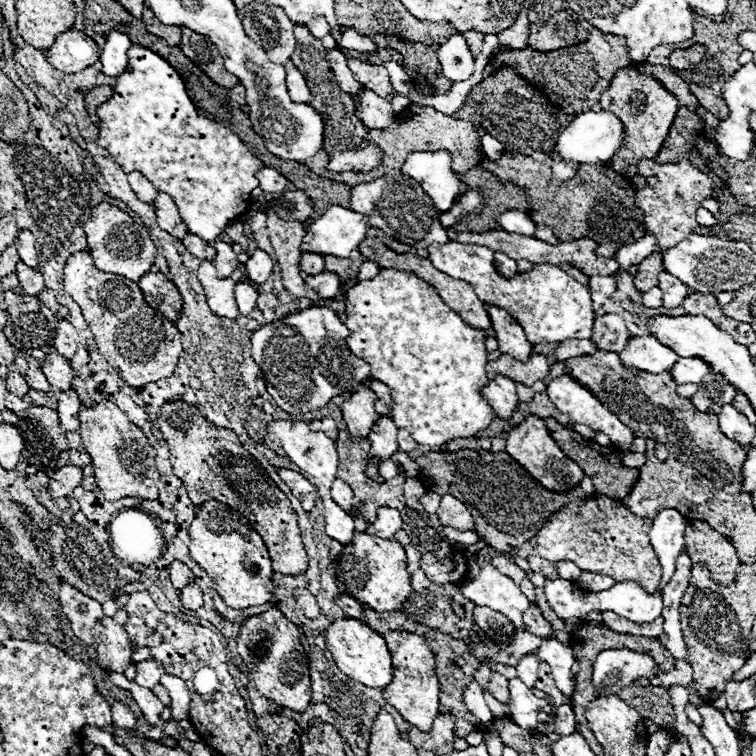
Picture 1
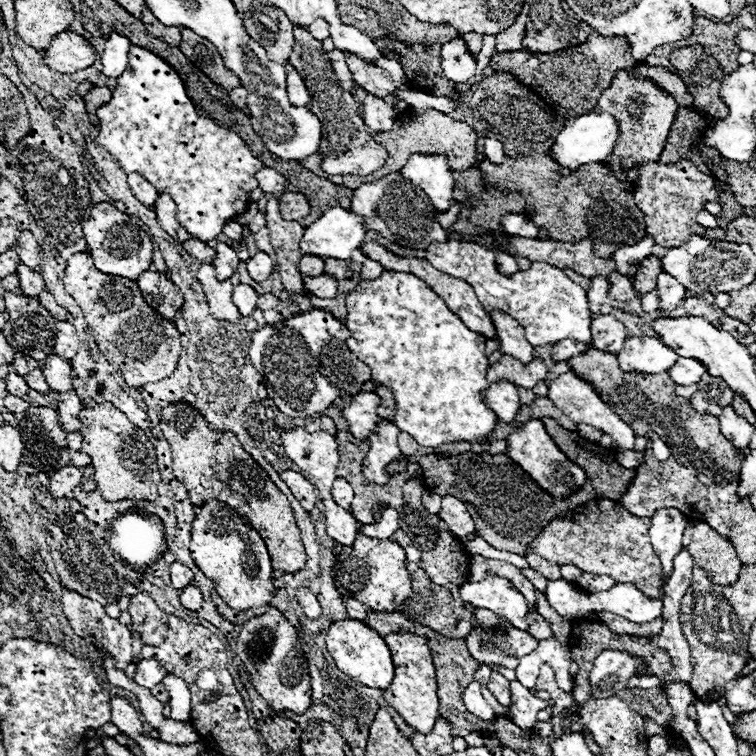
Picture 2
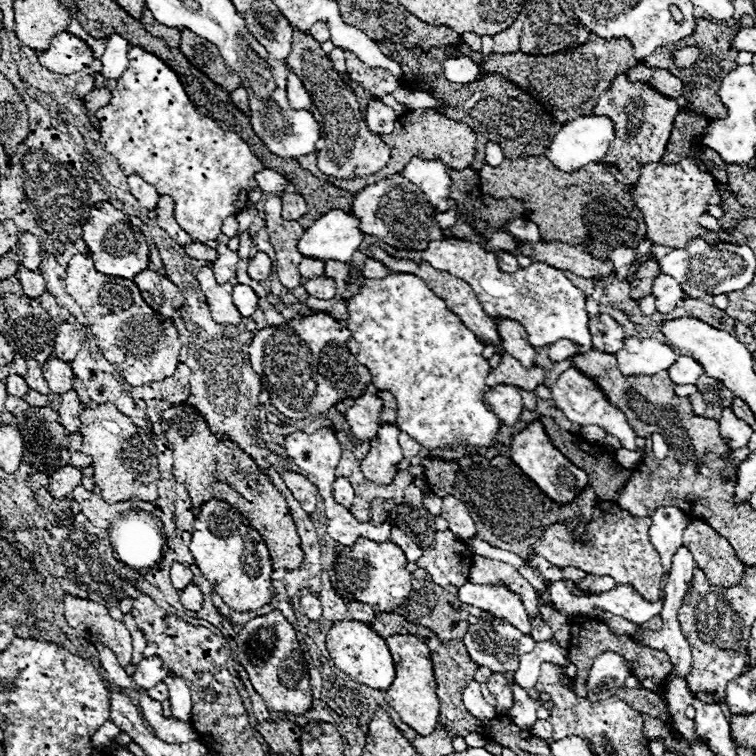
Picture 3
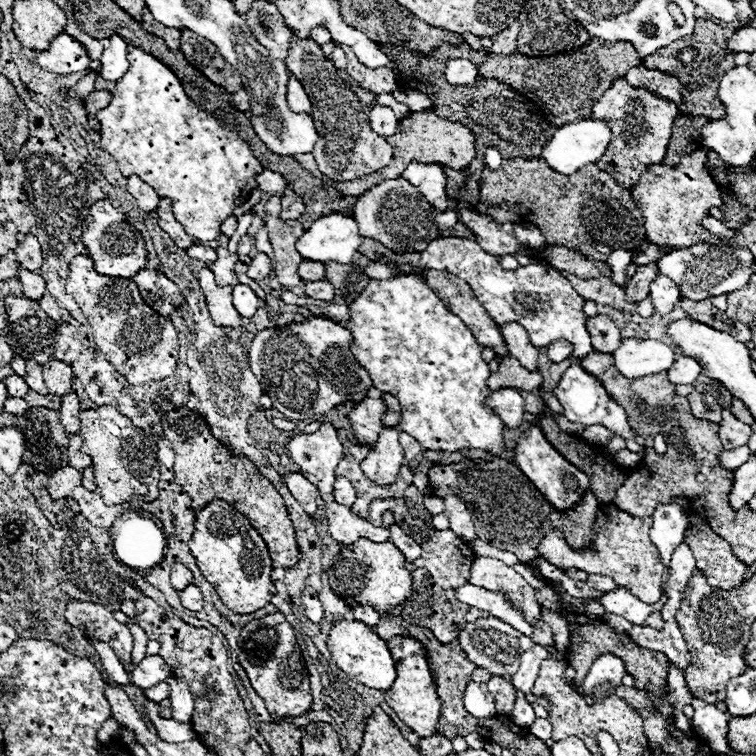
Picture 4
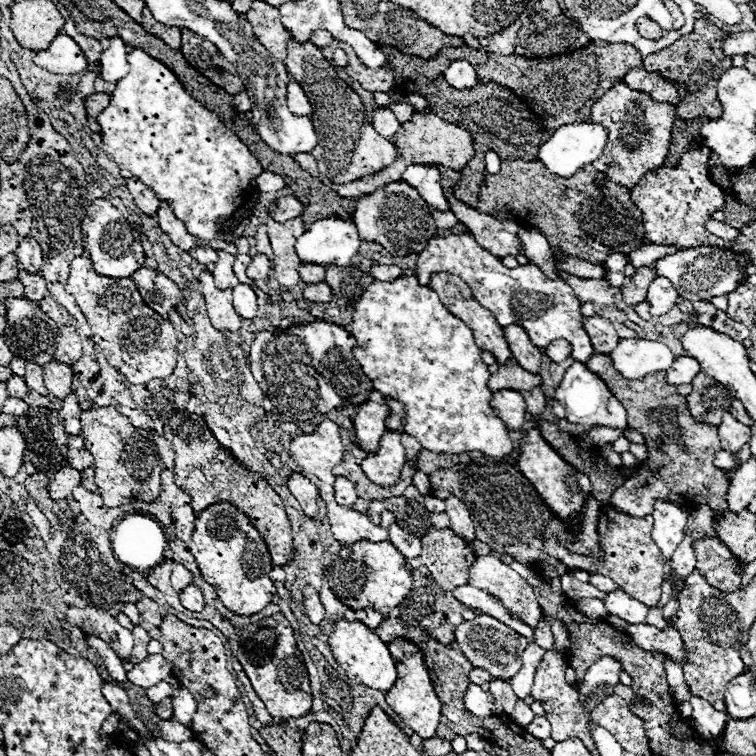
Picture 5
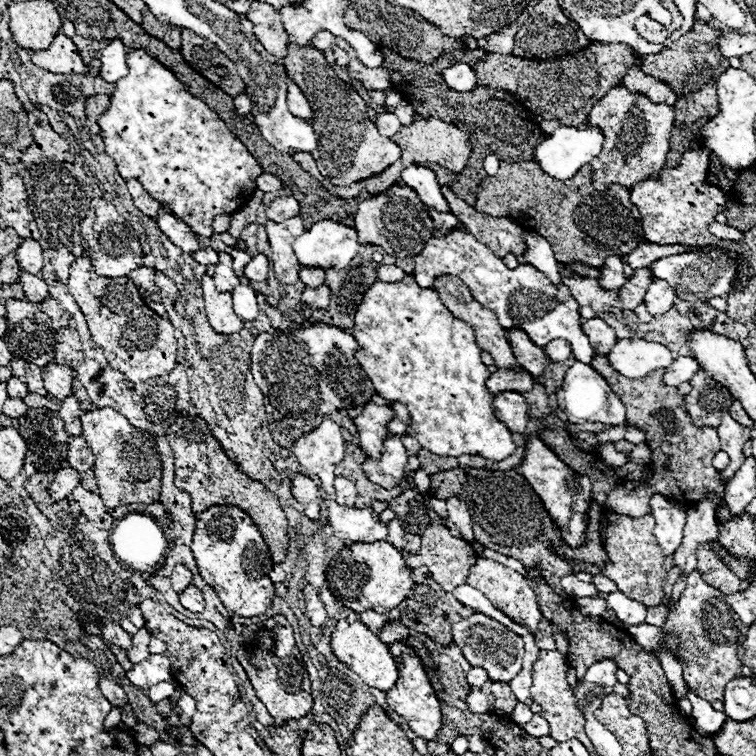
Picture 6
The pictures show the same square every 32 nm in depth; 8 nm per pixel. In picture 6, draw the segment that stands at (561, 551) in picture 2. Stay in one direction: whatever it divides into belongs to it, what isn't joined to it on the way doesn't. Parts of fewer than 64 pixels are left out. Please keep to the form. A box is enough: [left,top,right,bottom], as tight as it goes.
[600,512,666,606]

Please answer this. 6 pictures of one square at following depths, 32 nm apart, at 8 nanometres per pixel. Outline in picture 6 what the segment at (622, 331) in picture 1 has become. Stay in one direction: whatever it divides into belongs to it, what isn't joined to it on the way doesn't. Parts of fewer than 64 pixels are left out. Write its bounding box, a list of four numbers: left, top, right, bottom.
[582,318,616,354]

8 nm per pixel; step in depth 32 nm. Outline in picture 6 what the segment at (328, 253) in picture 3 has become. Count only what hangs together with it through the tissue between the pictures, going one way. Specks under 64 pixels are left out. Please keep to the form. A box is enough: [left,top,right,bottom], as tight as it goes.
[294,220,360,270]

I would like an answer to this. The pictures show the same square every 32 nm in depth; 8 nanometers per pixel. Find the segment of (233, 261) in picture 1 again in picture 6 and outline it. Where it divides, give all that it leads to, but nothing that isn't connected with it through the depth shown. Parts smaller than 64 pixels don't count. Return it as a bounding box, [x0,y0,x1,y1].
[214,252,240,292]

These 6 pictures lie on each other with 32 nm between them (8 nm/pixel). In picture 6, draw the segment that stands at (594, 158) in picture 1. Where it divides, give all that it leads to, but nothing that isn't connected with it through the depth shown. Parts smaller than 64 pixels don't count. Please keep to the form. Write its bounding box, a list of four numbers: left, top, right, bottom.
[534,126,602,180]

